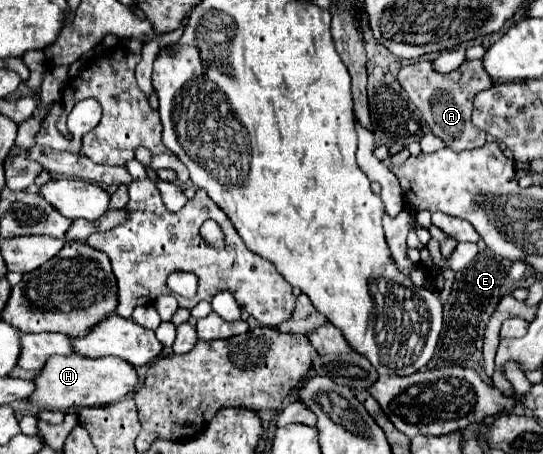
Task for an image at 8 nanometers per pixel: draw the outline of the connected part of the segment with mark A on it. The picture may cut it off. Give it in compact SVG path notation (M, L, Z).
M418 60L414 64L402 66L400 74L398 74L398 82L404 88L404 92L410 96L410 100L416 104L416 108L422 112L422 116L426 118L432 134L436 134L446 148L454 150L454 152L462 152L468 148L476 148L482 146L486 142L486 132L478 130L472 124L472 102L474 96L482 90L486 90L488 86L496 84L484 70L482 60L472 60L472 62L464 62L458 70L442 76L436 74L432 70L432 64L428 60Z

